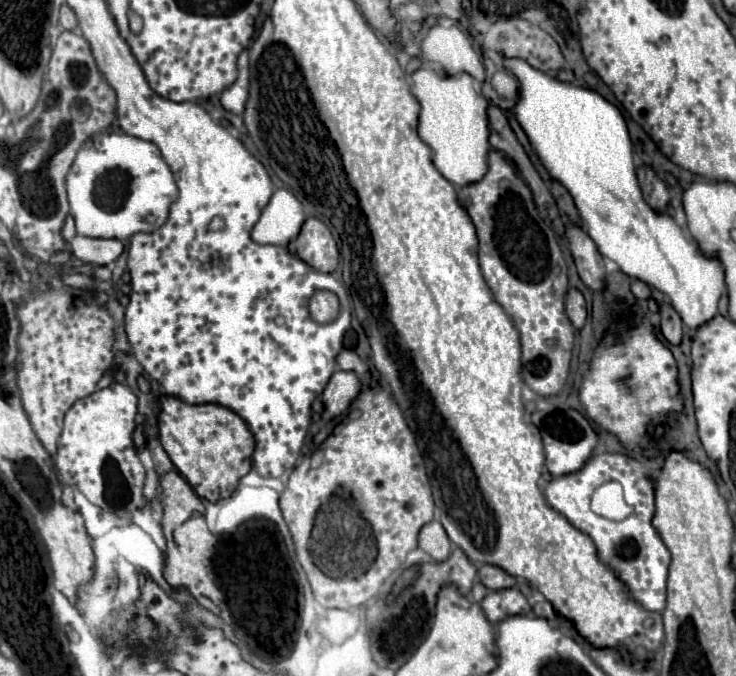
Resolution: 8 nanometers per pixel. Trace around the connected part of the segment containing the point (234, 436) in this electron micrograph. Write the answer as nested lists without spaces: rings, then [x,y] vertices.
[[[163,396],[159,440],[173,466],[191,484],[195,494],[211,504],[229,498],[237,490],[239,480],[253,470],[251,456],[255,450],[255,438],[251,430],[241,416],[219,404],[191,406],[179,398]]]

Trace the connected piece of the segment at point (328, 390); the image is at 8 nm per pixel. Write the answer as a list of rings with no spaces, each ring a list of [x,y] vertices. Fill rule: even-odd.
[[[337,370],[323,390],[325,410],[321,418],[331,420],[333,416],[341,416],[349,408],[351,400],[359,394],[359,390],[361,390],[361,380],[353,372]]]

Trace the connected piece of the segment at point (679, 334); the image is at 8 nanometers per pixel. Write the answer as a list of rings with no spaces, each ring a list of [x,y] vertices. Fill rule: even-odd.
[[[663,304],[659,308],[659,314],[661,314],[661,334],[663,334],[663,338],[671,346],[681,344],[681,338],[683,338],[683,320],[681,320],[681,316],[669,304]]]

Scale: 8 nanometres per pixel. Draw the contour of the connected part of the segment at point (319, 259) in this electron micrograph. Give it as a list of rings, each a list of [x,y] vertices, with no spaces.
[[[307,218],[289,250],[319,272],[333,272],[339,264],[339,250],[331,230],[317,218]]]

